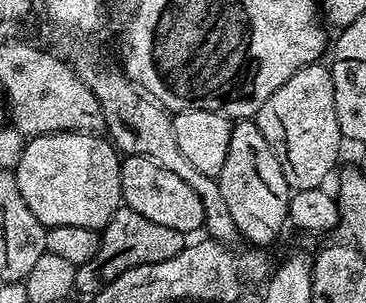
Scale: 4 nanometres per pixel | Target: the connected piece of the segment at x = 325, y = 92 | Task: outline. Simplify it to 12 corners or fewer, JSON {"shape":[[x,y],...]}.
{"shape":[[325,64],[296,71],[256,124],[291,190],[344,146]]}

